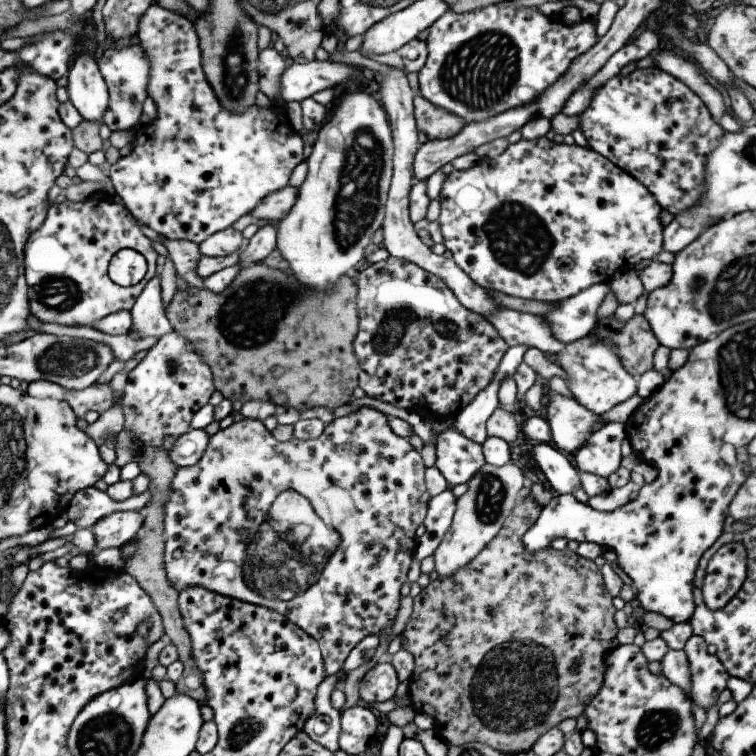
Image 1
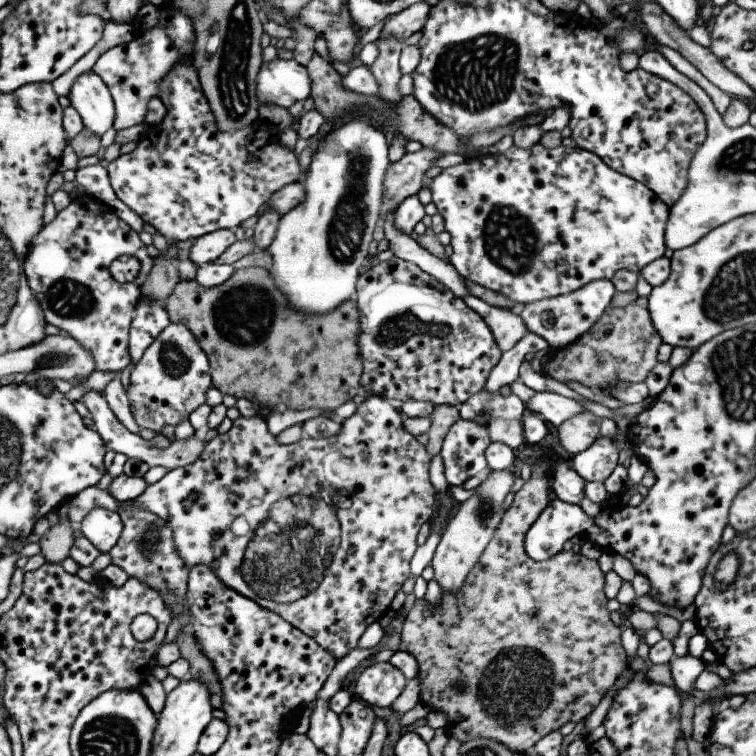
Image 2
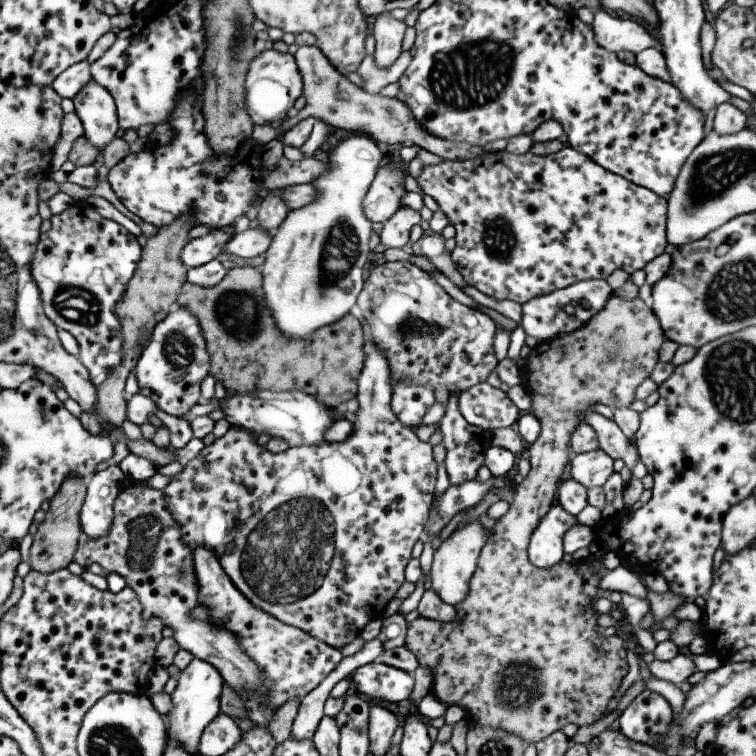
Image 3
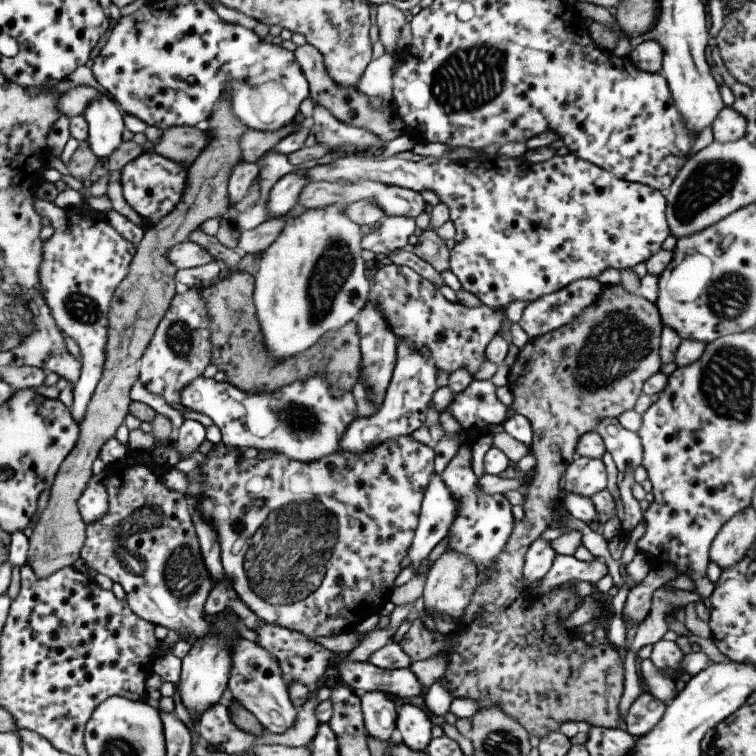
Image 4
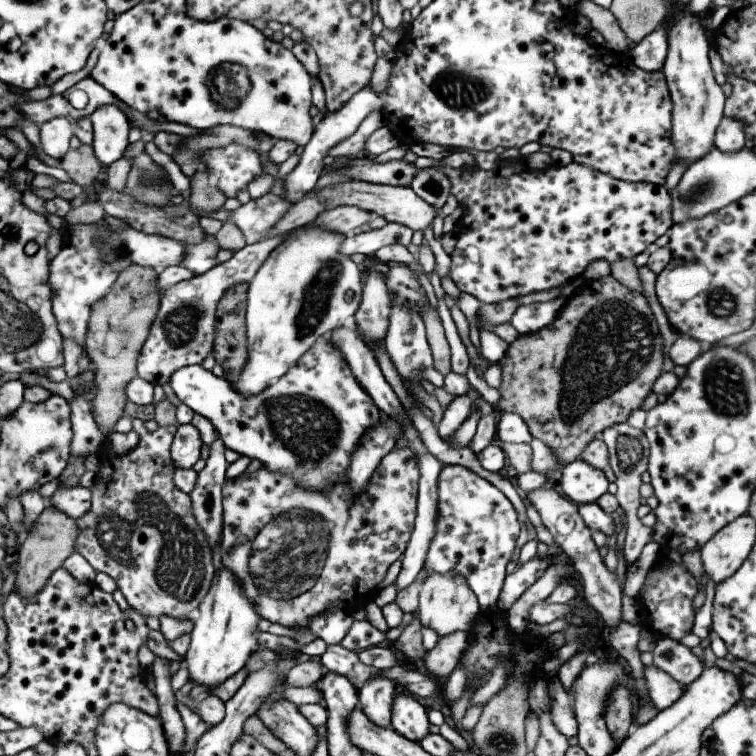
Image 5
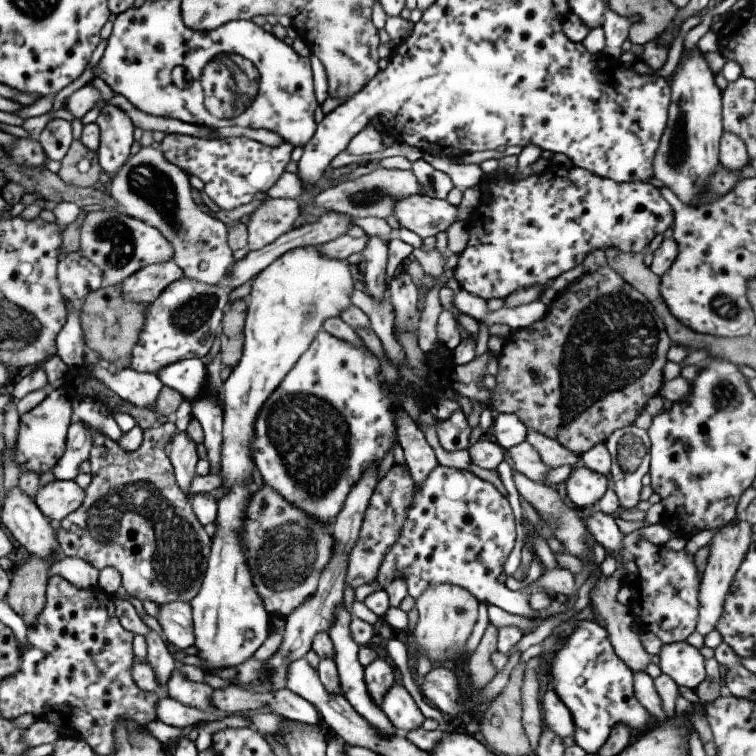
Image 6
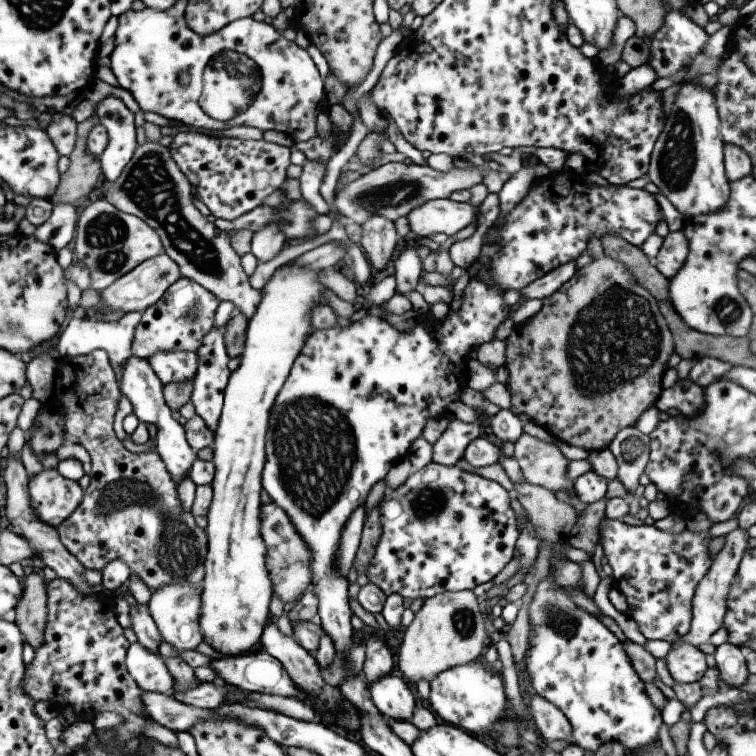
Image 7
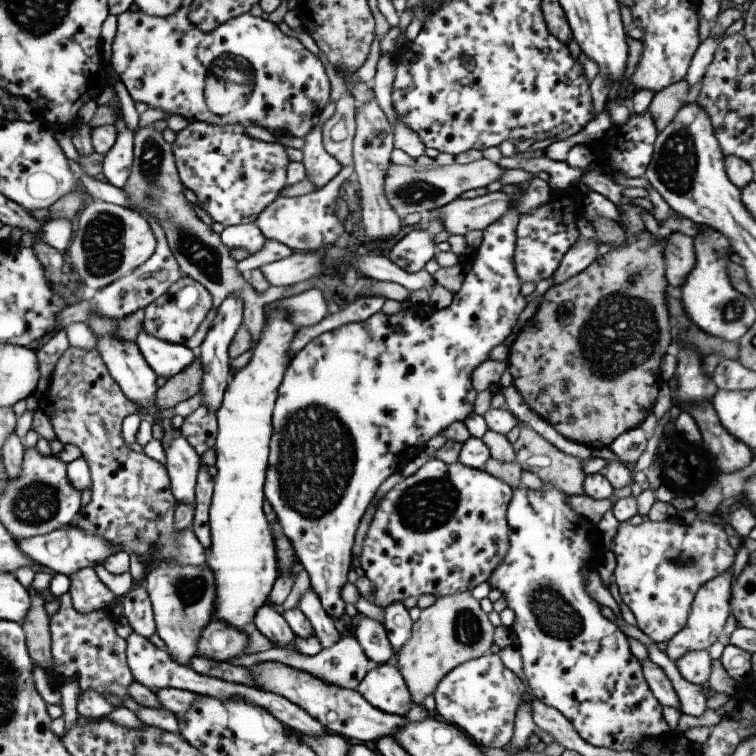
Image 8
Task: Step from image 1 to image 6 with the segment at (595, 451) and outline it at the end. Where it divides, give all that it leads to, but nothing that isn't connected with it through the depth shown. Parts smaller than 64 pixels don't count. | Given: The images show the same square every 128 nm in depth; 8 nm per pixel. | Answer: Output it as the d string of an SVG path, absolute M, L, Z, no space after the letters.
M577 464L565 482L565 500L576 510L594 506L608 490L607 480Z

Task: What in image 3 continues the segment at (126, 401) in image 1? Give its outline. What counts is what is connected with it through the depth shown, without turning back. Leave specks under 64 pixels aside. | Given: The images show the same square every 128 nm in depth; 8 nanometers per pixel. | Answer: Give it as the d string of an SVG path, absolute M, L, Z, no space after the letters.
M173 303L169 312L161 322L153 328L147 346L140 352L134 372L138 393L149 398L158 410L170 416L181 417L195 404L201 402L199 396L199 384L208 374L209 355L207 354L199 324L191 312L187 312L183 306Z

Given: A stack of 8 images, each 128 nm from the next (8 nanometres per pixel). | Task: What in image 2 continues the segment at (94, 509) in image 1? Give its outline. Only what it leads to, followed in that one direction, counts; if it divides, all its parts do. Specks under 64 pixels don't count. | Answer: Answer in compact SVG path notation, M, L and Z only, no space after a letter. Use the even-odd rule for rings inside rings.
M365 394L365 400L356 408L353 415L340 424L341 430L336 436L327 439L303 436L298 442L289 445L279 445L275 441L275 438L267 431L266 422L261 416L238 417L232 421L230 430L218 433L204 445L198 459L192 464L185 468L178 467L168 471L161 480L147 486L146 490L133 500L136 507L151 512L166 522L172 531L174 548L187 567L191 568L199 563L210 567L215 576L228 588L255 602L259 607L273 612L285 623L303 632L318 646L329 652L336 662L345 654L353 651L367 626L378 622L390 609L393 597L410 576L408 565L417 548L417 533L422 524L429 522L436 502L436 491L430 484L428 476L429 454L404 429L403 417L398 412L396 403L392 403L385 397ZM95 486L85 488L75 494L68 502L67 517L71 525L77 527L80 521L94 507L102 507L111 511L116 510L117 502L107 491L98 490Z

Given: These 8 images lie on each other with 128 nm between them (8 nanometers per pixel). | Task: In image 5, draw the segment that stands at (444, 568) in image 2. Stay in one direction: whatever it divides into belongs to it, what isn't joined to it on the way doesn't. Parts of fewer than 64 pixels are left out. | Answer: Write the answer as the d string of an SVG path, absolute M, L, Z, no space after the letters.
M433 572L431 576L427 576L419 589L416 610L420 625L423 628L431 628L438 638L453 632L469 633L479 612L476 596L467 586L467 580L463 580L459 574L449 574L449 572L447 574Z

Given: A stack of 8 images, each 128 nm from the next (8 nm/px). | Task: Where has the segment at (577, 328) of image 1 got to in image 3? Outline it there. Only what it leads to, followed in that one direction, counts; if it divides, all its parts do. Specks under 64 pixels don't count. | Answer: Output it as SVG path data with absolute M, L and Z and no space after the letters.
M587 279L561 290L554 290L546 295L530 298L521 305L520 326L526 336L537 340L549 340L562 334L569 334L577 328L581 328L588 320L591 320L612 295L612 288L604 279Z

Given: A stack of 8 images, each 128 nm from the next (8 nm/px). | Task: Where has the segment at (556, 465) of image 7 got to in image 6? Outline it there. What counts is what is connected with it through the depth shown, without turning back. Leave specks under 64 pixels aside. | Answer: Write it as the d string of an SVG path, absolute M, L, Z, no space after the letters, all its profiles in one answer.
M525 440L520 444L507 450L513 461L513 468L516 472L524 475L533 483L547 485L546 475L549 473L549 466L546 466L537 455L535 448L532 448Z

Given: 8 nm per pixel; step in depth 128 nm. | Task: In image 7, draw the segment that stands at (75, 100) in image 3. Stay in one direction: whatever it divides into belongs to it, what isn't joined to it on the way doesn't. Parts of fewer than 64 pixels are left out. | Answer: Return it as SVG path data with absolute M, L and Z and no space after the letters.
M115 96L103 98L96 106L95 114L99 124L107 132L107 144L98 156L100 173L107 184L119 176L123 166L129 162L137 144L133 113Z

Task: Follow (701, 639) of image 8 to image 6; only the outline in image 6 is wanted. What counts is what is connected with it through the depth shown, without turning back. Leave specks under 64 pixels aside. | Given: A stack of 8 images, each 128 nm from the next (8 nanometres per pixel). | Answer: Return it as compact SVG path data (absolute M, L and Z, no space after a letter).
M744 520L737 521L736 524L729 523L719 529L708 544L709 557L707 558L705 570L700 575L700 584L696 597L698 601L698 616L694 627L694 632L702 637L715 629L715 624L722 616L725 596L729 592L734 575L739 569L739 564L745 557L745 552L751 545L750 536L752 532L750 528L751 526Z

